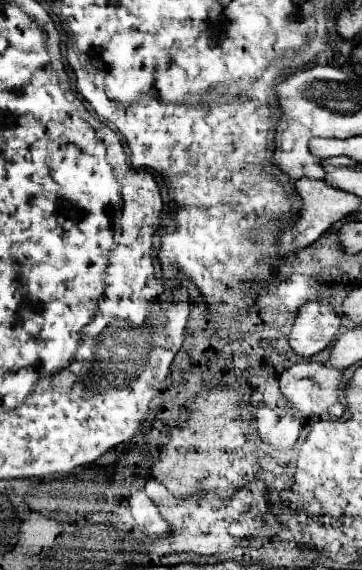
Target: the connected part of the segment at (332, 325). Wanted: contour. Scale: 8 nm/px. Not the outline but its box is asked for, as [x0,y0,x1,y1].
[289,302,339,358]

